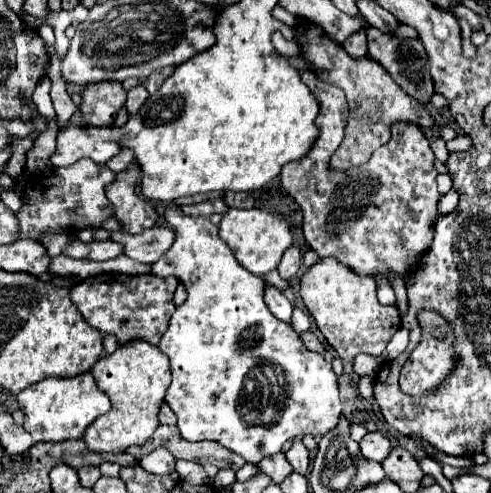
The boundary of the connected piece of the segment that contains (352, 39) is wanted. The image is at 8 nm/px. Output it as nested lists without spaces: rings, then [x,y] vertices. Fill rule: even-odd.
[[[357,31],[357,35],[349,35],[349,39],[345,39],[343,49],[351,55],[351,57],[365,57],[367,55],[367,39],[363,31]]]

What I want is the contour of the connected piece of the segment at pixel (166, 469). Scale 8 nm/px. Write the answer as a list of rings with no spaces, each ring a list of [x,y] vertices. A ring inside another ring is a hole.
[[[157,447],[149,455],[141,457],[141,467],[149,473],[165,475],[175,469],[175,459],[173,455],[169,455],[169,451],[165,451],[165,447]]]

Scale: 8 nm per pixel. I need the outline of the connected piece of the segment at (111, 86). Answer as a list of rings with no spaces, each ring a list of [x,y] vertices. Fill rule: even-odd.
[[[99,81],[83,89],[79,111],[87,125],[111,127],[123,103],[125,103],[125,89],[121,87],[119,81]],[[95,105],[103,105],[103,113],[97,111],[97,117],[95,117]]]

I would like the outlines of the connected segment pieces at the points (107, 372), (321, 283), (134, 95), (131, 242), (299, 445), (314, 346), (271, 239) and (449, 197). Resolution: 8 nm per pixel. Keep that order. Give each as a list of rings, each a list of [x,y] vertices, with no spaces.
[[[131,343],[127,347],[117,347],[117,351],[109,357],[101,357],[91,373],[99,389],[109,395],[111,411],[101,415],[85,429],[83,441],[89,445],[89,451],[125,453],[133,445],[145,445],[145,441],[159,427],[157,413],[171,383],[169,359],[161,353],[159,347],[149,343]]]
[[[319,259],[301,277],[301,299],[315,319],[327,343],[335,349],[341,361],[351,363],[355,355],[381,355],[395,331],[401,327],[401,317],[395,305],[381,305],[375,293],[375,281],[349,271],[337,259]]]
[[[139,83],[137,87],[133,87],[129,93],[127,93],[127,103],[125,103],[125,107],[127,107],[127,111],[129,113],[135,113],[143,103],[145,103],[145,99],[149,97],[149,93],[147,93],[147,89]]]
[[[151,227],[145,233],[131,235],[131,233],[121,233],[121,231],[111,231],[109,239],[121,243],[125,247],[125,255],[139,261],[139,263],[155,263],[161,259],[169,247],[173,245],[175,233],[169,227]]]
[[[295,441],[295,443],[291,445],[291,449],[285,453],[285,457],[287,457],[287,461],[291,463],[291,467],[293,467],[297,473],[301,473],[301,475],[307,473],[309,451],[307,451],[307,447],[303,445],[303,441]]]
[[[307,331],[307,333],[301,333],[301,341],[305,343],[305,347],[309,349],[309,351],[315,351],[315,353],[325,353],[325,347],[323,347],[323,343],[317,339],[317,335],[313,333],[313,331]]]
[[[227,209],[219,223],[219,237],[229,245],[237,261],[253,275],[265,275],[273,271],[293,241],[287,221],[279,219],[275,213],[261,209]]]
[[[451,189],[451,191],[445,193],[445,195],[441,195],[441,199],[439,199],[439,213],[441,213],[441,215],[451,213],[451,211],[457,207],[457,201],[459,201],[459,195],[457,195],[455,189]]]

